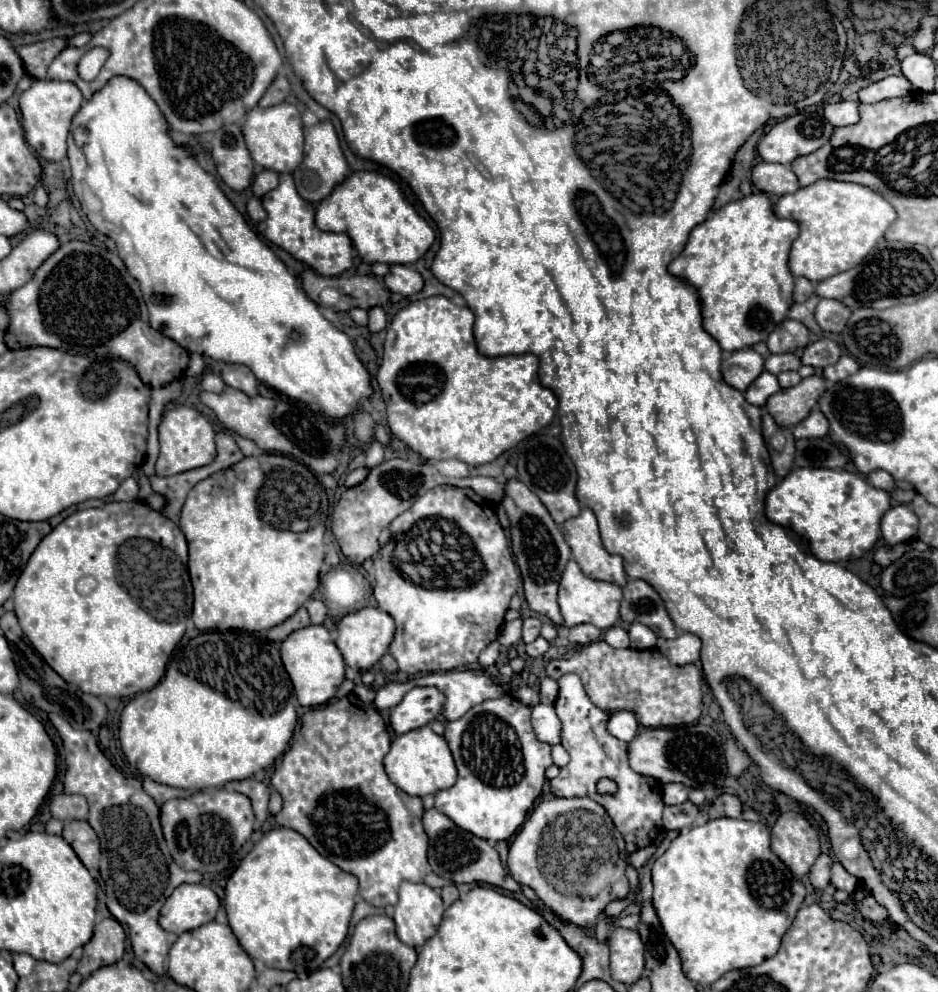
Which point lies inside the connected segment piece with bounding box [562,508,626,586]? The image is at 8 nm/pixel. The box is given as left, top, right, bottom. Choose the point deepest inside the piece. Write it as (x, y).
(581, 532)

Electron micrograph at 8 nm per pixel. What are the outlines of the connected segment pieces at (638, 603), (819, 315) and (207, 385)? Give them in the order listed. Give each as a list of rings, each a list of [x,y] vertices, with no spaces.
[[[630,580],[624,586],[620,618],[626,624],[640,622],[644,626],[650,626],[650,630],[654,630],[660,638],[676,636],[674,622],[670,622],[662,598],[658,598],[658,592],[644,580]]]
[[[822,298],[814,310],[814,318],[820,324],[820,328],[824,332],[836,332],[836,334],[844,330],[850,314],[852,310],[846,310],[846,306],[842,306],[840,302],[826,300],[826,298]]]
[[[208,374],[208,378],[202,380],[202,388],[204,390],[212,390],[212,392],[222,392],[224,390],[224,382],[220,380],[220,376],[214,376],[214,374]]]

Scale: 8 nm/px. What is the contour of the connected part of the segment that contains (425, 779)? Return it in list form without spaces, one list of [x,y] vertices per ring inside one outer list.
[[[430,726],[400,734],[392,742],[390,752],[384,756],[384,770],[392,784],[396,784],[406,794],[420,798],[426,794],[436,794],[438,790],[446,790],[456,782],[456,766],[450,748],[446,746],[446,740],[442,736],[432,732]]]

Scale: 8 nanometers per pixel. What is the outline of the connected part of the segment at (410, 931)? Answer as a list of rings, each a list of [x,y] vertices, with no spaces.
[[[402,882],[398,890],[398,904],[394,906],[394,924],[400,942],[420,948],[432,938],[440,926],[444,904],[438,892],[426,884]]]

